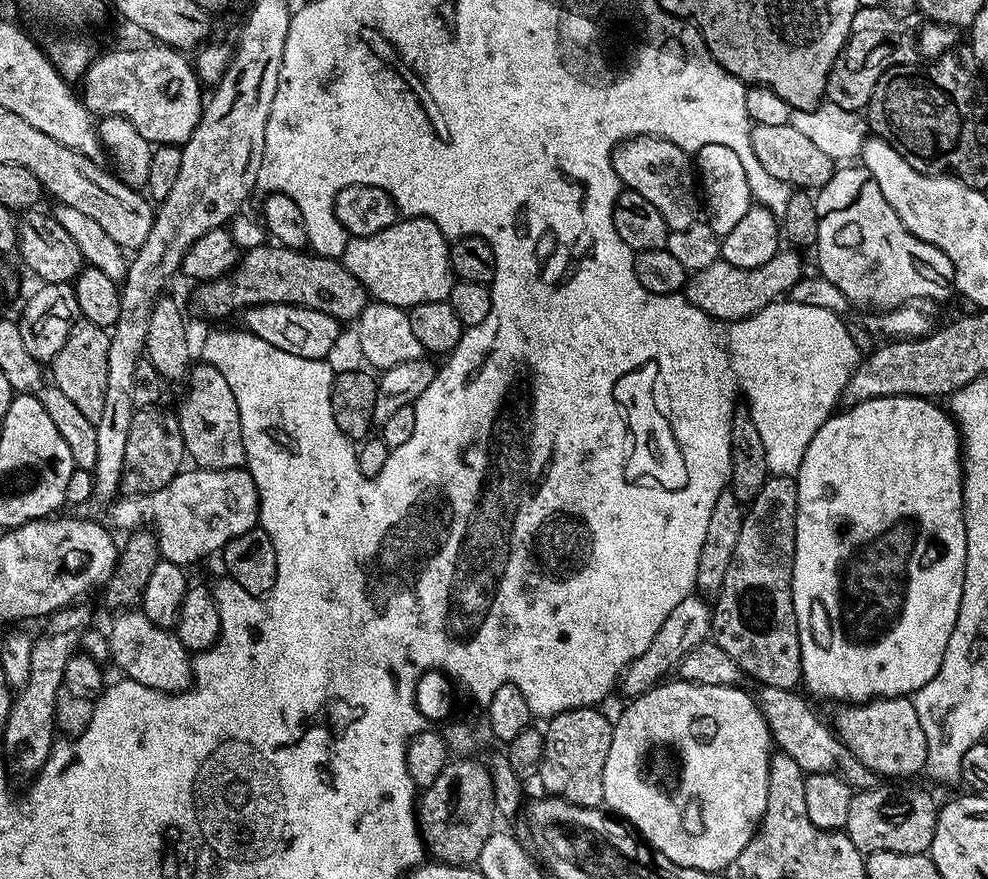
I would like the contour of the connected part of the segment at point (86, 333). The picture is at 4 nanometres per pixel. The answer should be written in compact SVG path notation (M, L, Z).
M86 319L74 322L62 350L50 361L52 368L51 383L55 384L74 406L78 406L81 414L95 422L102 418L102 398L106 398L106 358L110 354L109 329L98 326Z

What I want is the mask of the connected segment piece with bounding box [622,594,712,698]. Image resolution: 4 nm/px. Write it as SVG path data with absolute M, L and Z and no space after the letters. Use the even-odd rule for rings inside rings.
M699 594L682 598L682 602L678 602L678 606L674 606L674 610L670 610L670 618L666 618L666 622L662 622L658 634L654 634L654 642L650 642L650 646L646 646L643 654L634 658L634 662L630 662L624 669L622 688L624 684L624 692L628 698L635 698L655 688L667 677L664 675L671 668L673 671L679 667L682 658L686 658L689 650L694 650L694 646L698 646L698 642L709 639L711 631L712 608L709 601Z

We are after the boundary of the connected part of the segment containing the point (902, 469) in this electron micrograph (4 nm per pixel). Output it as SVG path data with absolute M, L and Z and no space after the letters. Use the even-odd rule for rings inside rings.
M895 396L895 397L894 397L894 398L874 398L874 399L873 399L873 400L867 400L867 401L866 401L866 402L862 402L862 403L861 403L861 404L854 404L854 405L851 405L851 406L848 406L848 407L845 407L845 408L844 408L844 409L843 409L843 410L844 410L844 411L845 411L845 412L843 412L843 410L840 410L840 411L837 411L837 412L836 412L836 413L835 413L835 414L833 414L833 415L831 415L831 416L829 416L829 417L828 417L828 420L827 420L827 421L826 421L826 422L825 422L825 424L824 424L824 425L823 425L823 426L821 426L821 428L820 428L820 429L819 429L819 430L818 430L818 434L814 434L814 438L813 438L813 439L812 439L812 441L811 441L811 442L810 442L810 446L806 446L806 458L802 458L802 466L801 466L801 467L800 467L800 469L799 469L799 470L798 470L798 471L797 471L797 472L796 472L796 473L795 473L795 476L794 476L794 479L795 479L795 481L796 481L796 489L797 489L797 490L798 490L798 510L797 510L797 511L796 511L796 553L795 553L795 554L794 554L794 566L793 566L793 567L792 567L792 601L793 601L793 602L794 602L794 614L795 614L795 615L796 615L796 621L797 621L797 622L798 622L798 638L799 638L799 639L800 639L800 649L801 649L801 650L802 650L802 684L803 684L803 687L805 687L805 686L806 686L806 687L808 687L808 688L809 688L809 690L808 690L808 689L807 689L807 691L808 691L808 692L809 692L809 693L811 693L811 695L812 695L812 696L813 696L813 697L815 697L815 696L814 696L814 695L816 695L816 696L821 696L821 698L822 698L822 699L824 699L824 700L840 700L840 701L836 701L836 702L843 702L843 703L844 703L844 704L845 704L845 705L848 705L848 706L855 706L855 705L858 705L858 704L862 704L862 703L865 703L865 702L867 702L867 701L870 701L870 700L875 700L875 699L877 699L877 698L883 698L883 697L886 697L886 696L906 696L906 697L911 697L911 696L912 696L912 695L913 695L913 694L915 694L915 692L917 692L917 691L918 691L918 690L922 690L922 686L926 686L926 682L930 682L930 678L934 678L934 674L938 674L938 666L942 666L942 658L943 658L943 657L944 657L944 655L945 655L945 654L946 654L946 646L947 646L947 645L948 645L948 643L949 643L949 642L950 642L950 634L954 634L954 622L958 622L958 610L959 610L959 609L960 609L960 603L961 603L961 602L962 602L962 586L963 586L963 585L964 585L964 567L965 567L965 566L966 566L966 526L965 526L965 525L964 525L964 469L963 469L963 467L962 467L962 441L961 441L961 439L960 439L960 431L958 431L958 429L956 429L956 421L955 421L955 420L953 420L953 419L952 419L952 417L951 417L951 415L949 415L949 413L948 413L948 412L947 412L947 411L945 411L945 409L944 409L944 412L943 412L943 410L942 410L942 409L940 409L940 408L939 408L939 406L938 406L938 405L936 405L936 404L939 404L939 403L937 403L937 401L936 401L936 400L935 400L935 399L932 399L932 398L925 398L925 397L922 397L922 396Z

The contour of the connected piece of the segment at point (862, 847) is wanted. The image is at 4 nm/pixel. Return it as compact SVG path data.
M865 788L857 791L850 802L850 814L846 814L846 826L850 842L858 846L858 850L865 854L870 852L897 852L898 854L927 853L932 846L934 838L934 826L936 825L936 813L938 803L928 792L920 788Z

